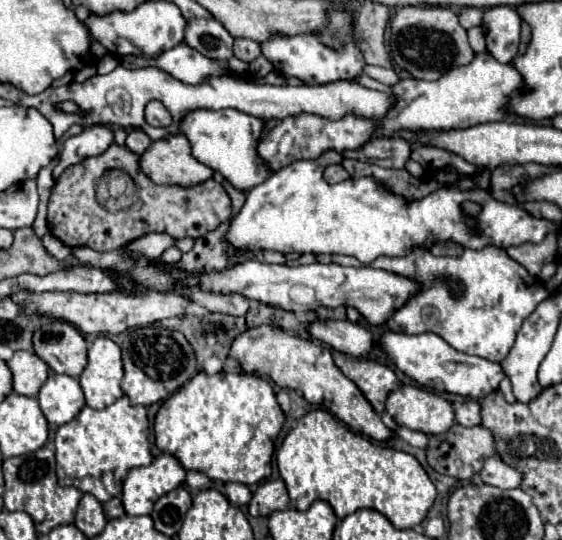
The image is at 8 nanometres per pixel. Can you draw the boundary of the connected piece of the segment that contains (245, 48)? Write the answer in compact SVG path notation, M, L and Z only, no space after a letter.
M239 38L239 40L235 40L235 44L233 44L233 56L239 58L239 60L243 60L243 62L251 62L251 60L255 60L259 54L261 54L261 46L259 46L257 42L253 42L253 40Z

